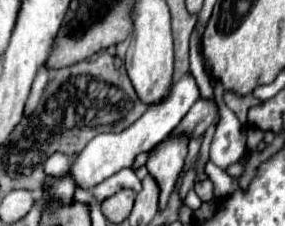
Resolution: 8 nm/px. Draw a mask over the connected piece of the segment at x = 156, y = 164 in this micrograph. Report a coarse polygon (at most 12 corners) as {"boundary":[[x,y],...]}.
{"boundary":[[187,138],[163,140],[147,160],[161,186],[159,210],[169,202],[187,156]]}

